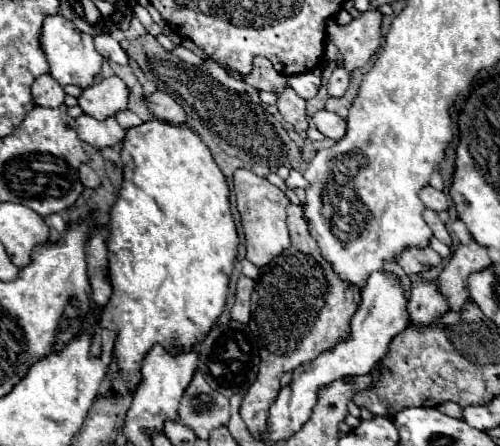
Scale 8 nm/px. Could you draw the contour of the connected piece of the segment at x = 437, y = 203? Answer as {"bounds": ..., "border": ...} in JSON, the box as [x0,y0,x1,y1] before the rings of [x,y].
{"bounds":[419,185,449,211],"border":[[[429,185],[421,189],[419,197],[421,197],[421,201],[423,201],[423,205],[425,205],[427,209],[433,209],[433,211],[445,211],[445,209],[449,207],[447,195],[445,195],[443,191],[437,191],[437,189],[429,187]]]}

